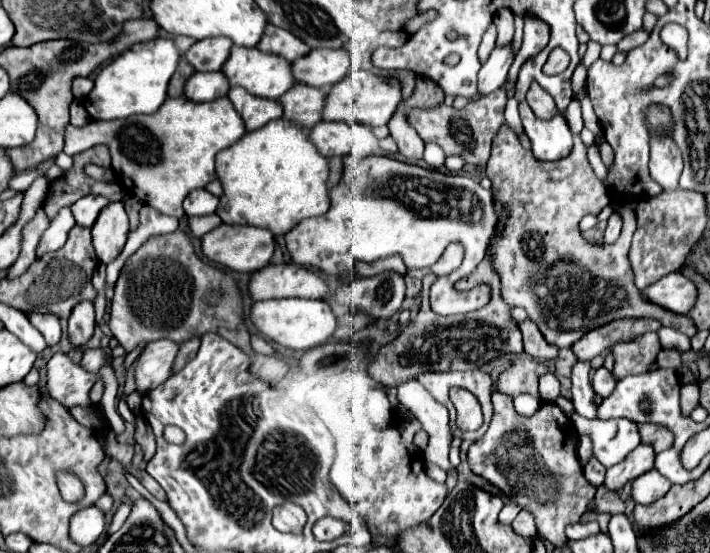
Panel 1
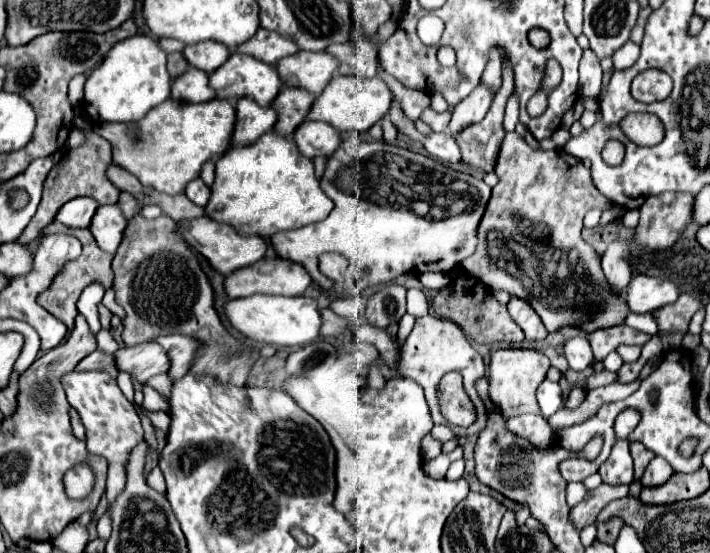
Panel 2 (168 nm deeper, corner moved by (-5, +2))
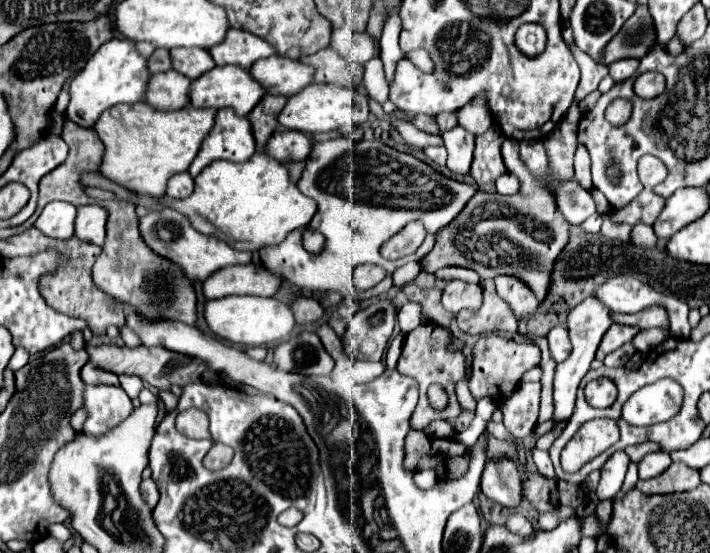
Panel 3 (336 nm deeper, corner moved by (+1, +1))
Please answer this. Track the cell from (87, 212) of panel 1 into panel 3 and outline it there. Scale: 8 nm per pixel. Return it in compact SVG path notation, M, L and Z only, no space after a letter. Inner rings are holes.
M51 201L45 205L43 213L35 221L35 227L49 237L55 239L69 239L75 231L75 217L77 207L63 201Z

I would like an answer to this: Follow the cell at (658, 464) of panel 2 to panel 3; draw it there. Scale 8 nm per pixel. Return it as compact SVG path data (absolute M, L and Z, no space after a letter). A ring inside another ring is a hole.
M663 451L649 453L639 461L639 479L651 479L663 473L671 465L671 457Z

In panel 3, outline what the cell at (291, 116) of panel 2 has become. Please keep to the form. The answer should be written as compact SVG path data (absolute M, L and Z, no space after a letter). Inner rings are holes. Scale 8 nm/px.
M265 95L257 107L249 113L249 121L253 123L253 135L257 141L257 149L263 149L269 141L269 137L277 131L279 127L279 113L283 111L287 103L287 97L283 95Z

